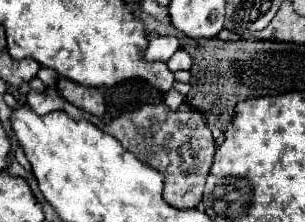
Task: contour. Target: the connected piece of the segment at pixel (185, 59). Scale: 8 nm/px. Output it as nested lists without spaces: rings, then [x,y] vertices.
[[[178,50],[178,52],[168,60],[168,68],[170,68],[170,72],[188,70],[188,68],[190,68],[190,54],[188,54],[186,50]]]

